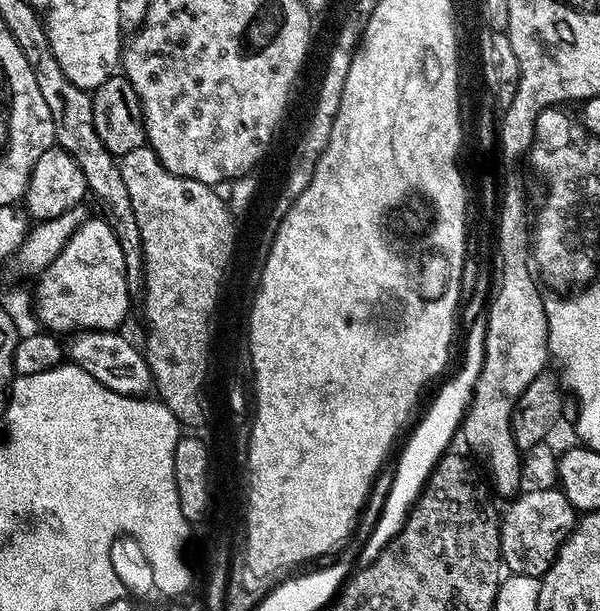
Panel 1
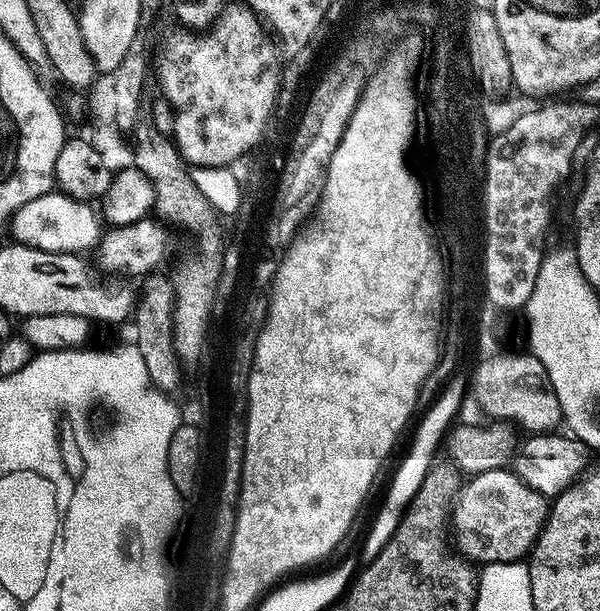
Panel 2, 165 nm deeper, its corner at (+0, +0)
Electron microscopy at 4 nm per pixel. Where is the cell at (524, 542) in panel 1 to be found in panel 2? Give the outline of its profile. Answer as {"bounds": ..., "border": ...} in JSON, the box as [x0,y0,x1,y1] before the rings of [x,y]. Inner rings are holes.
{"bounds":[450,467,549,566],"border":[[[507,467],[475,473],[461,483],[450,511],[450,528],[456,531],[455,551],[480,566],[523,561],[544,528],[549,507],[545,496],[523,484]]]}

